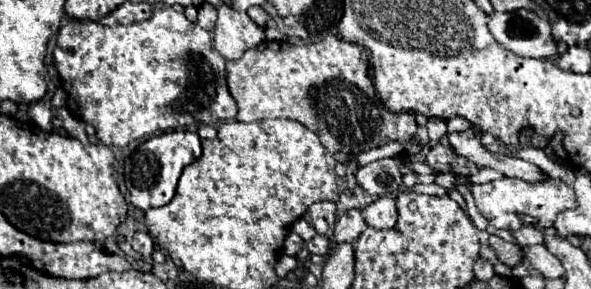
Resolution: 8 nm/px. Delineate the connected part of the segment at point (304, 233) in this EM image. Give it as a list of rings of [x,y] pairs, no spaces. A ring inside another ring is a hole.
[[[301,217],[299,221],[293,223],[293,231],[295,231],[303,241],[309,241],[309,239],[315,235],[315,229],[313,229],[313,227],[303,219],[303,217]]]

